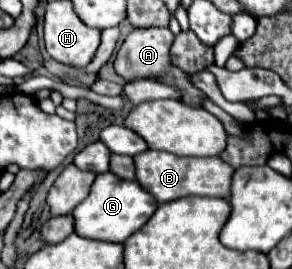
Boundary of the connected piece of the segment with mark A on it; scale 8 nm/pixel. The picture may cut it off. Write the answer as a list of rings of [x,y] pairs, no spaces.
[[[136,28],[132,30],[124,44],[120,46],[116,60],[114,60],[114,70],[126,80],[126,82],[136,82],[136,80],[156,80],[162,84],[174,84],[176,88],[180,88],[182,92],[182,102],[192,106],[192,108],[202,108],[206,102],[206,94],[196,88],[190,80],[190,76],[186,72],[182,72],[180,68],[176,68],[170,62],[170,48],[172,48],[172,40],[174,34],[170,32],[170,28]]]

